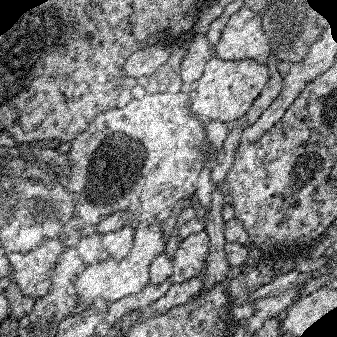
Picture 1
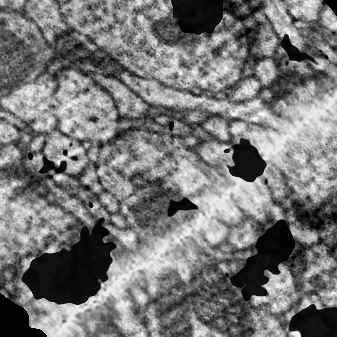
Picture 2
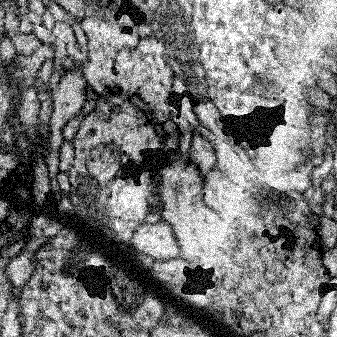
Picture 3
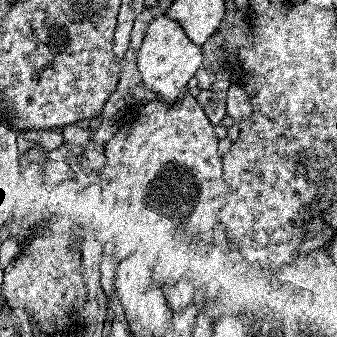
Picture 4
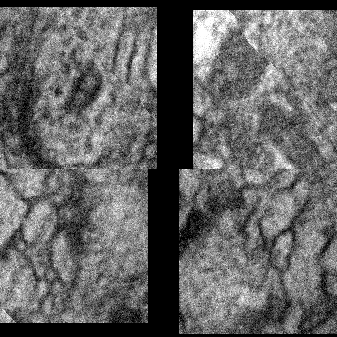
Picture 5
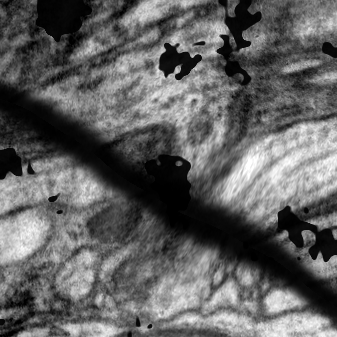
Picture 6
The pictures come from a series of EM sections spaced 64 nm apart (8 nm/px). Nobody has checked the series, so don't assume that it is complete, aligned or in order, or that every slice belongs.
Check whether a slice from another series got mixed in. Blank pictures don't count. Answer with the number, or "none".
6

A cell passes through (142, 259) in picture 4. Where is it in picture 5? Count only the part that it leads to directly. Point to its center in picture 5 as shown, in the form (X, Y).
(304, 279)

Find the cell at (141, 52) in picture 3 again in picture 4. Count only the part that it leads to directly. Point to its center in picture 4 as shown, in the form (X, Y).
(167, 59)

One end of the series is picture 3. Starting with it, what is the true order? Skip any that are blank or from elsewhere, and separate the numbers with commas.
3, 2, 5, 1, 4

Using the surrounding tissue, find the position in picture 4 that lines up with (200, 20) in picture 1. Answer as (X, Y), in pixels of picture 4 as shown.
(240, 40)

